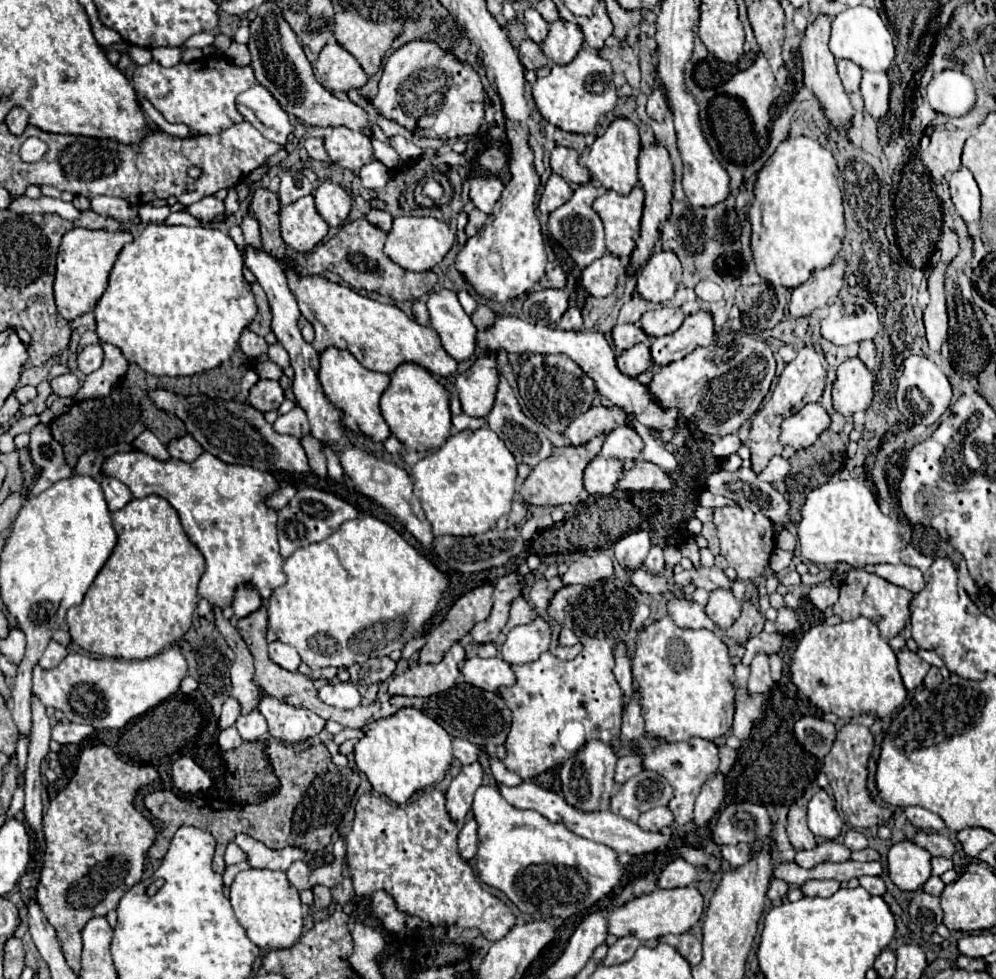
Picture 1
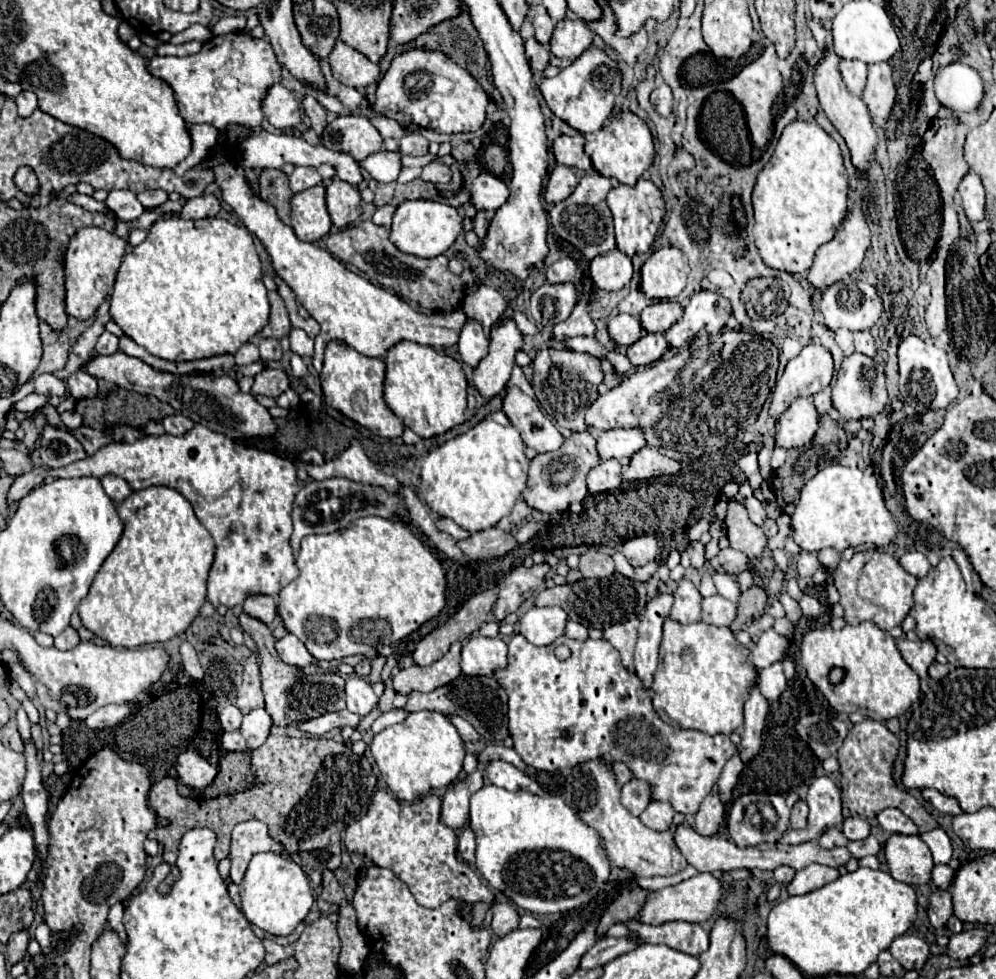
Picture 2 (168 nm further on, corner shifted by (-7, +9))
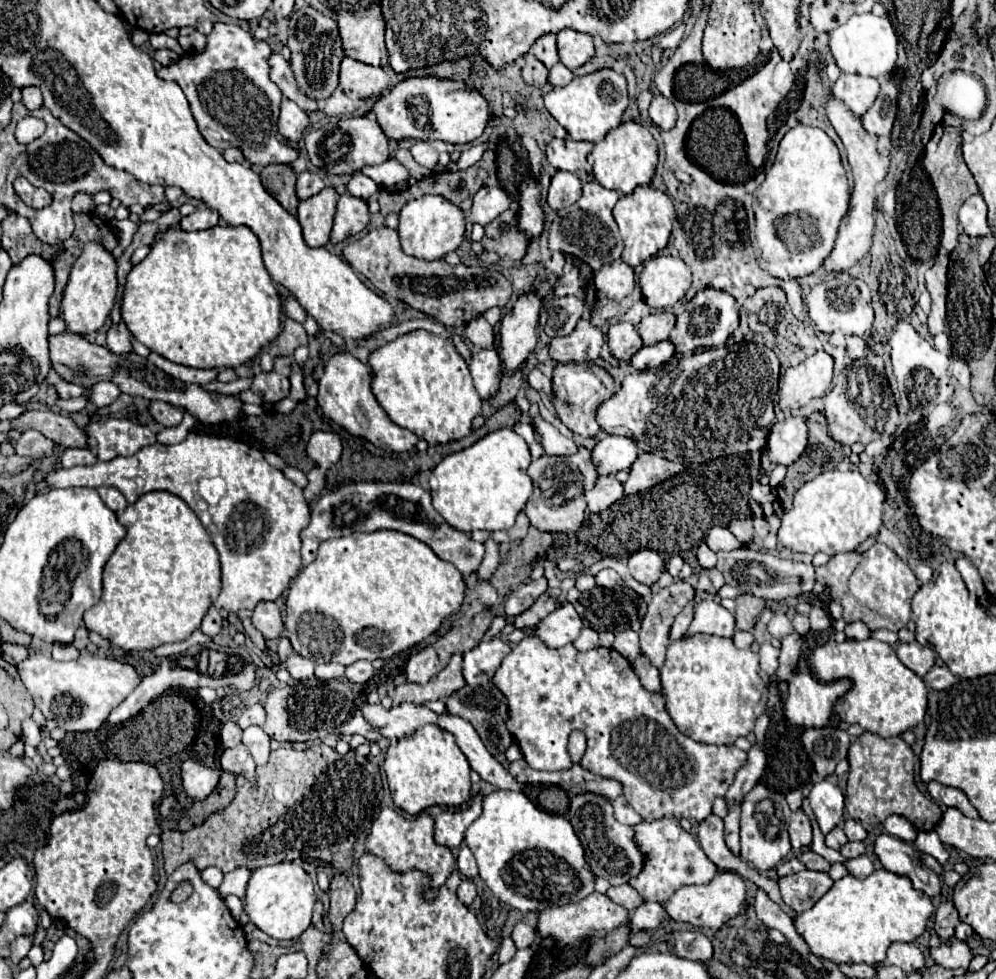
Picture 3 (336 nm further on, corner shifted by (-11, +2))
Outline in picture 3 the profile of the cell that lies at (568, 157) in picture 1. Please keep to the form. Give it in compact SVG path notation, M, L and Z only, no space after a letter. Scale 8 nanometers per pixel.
M551 139L547 145L547 161L555 169L563 171L587 171L591 173L591 165L587 163L587 155L591 153L593 143L573 141L573 139Z

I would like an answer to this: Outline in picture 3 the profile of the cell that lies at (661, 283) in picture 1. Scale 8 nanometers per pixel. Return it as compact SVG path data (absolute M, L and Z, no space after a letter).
M657 255L649 259L639 275L643 299L653 309L667 309L681 301L691 285L691 269L683 259Z

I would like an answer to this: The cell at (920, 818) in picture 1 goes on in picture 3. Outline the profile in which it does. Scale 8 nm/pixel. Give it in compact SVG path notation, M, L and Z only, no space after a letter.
M931 781L931 783L927 785L927 789L929 789L929 795L931 795L937 803L941 803L941 805L951 805L951 807L959 809L963 815L973 817L973 819L979 819L977 809L969 803L967 795L965 795L961 789L945 787L945 785L937 783L937 781Z

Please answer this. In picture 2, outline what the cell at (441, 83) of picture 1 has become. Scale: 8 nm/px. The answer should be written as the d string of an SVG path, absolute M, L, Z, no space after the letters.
M411 48L393 58L389 70L379 80L375 112L399 120L401 124L417 124L435 132L473 132L479 130L485 120L485 108L489 96L481 84L451 58L445 58L439 50Z

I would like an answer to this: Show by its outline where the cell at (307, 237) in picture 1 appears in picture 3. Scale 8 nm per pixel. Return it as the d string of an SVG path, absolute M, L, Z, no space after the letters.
M325 187L321 193L299 203L297 217L303 227L305 243L309 247L323 247L329 243L337 199L337 191L333 187Z

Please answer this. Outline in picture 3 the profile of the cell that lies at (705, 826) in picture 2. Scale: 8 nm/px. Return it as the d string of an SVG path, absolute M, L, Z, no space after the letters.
M709 815L703 823L699 823L699 831L697 831L697 839L701 849L705 851L705 855L717 865L717 869L721 871L733 871L737 875L741 875L743 879L753 881L755 885L759 885L761 889L765 889L765 893L779 903L781 909L794 920L798 913L787 906L781 898L779 887L775 881L759 875L755 869L751 869L741 857L735 857L727 845L725 845L725 835L723 835L723 819L719 819L717 815Z

